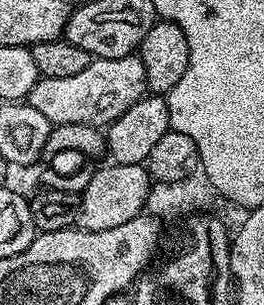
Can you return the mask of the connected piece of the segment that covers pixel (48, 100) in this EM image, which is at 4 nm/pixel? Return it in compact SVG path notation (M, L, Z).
M139 55L126 58L98 60L93 58L79 74L70 78L43 77L30 90L26 103L46 114L53 126L57 124L89 124L103 129L113 124L119 116L126 114L134 102L138 102L148 92L145 67Z

